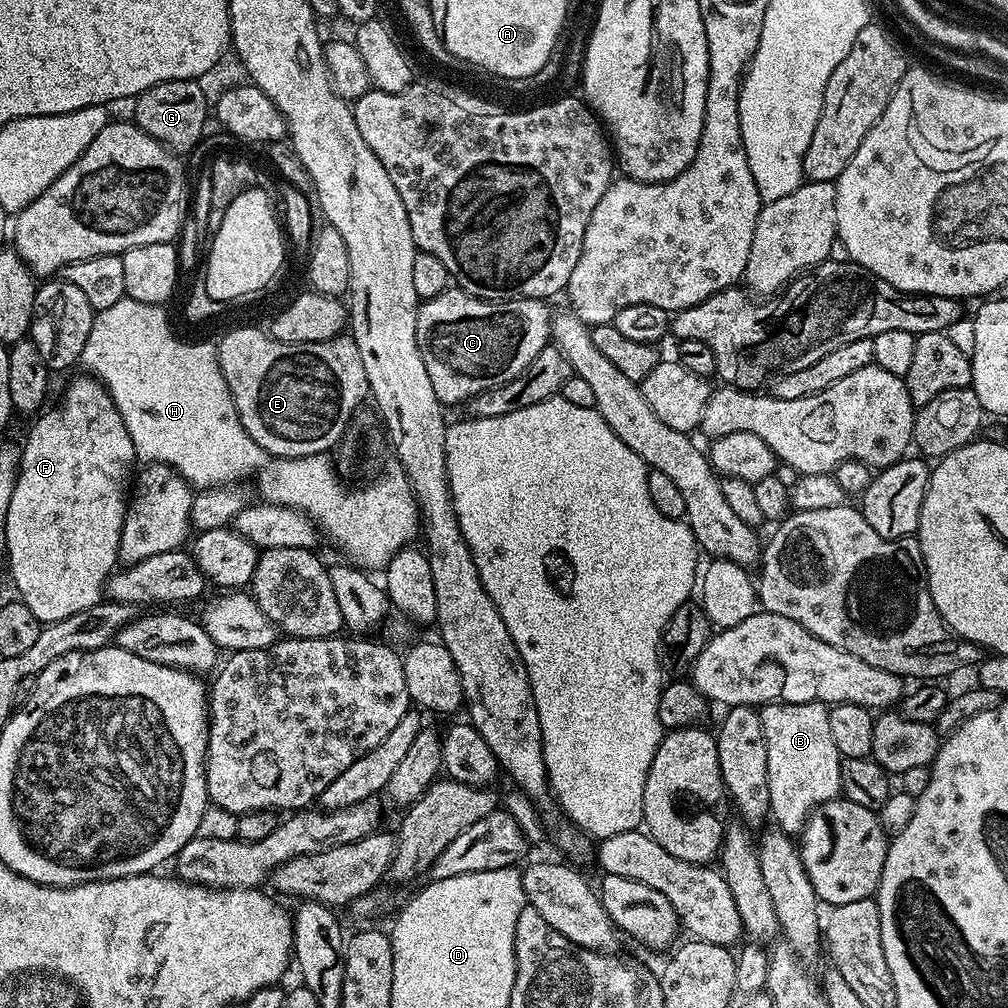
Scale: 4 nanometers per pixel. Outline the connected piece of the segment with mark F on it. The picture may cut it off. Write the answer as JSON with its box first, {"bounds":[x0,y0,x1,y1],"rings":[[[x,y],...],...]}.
{"bounds":[2,378,137,625],"rings":[[[95,378],[84,379],[88,380],[76,380],[65,390],[64,404],[58,405],[57,408],[50,409],[51,407],[49,407],[43,414],[35,417],[35,420],[37,419],[36,425],[29,430],[28,437],[22,440],[24,453],[19,466],[19,476],[13,488],[13,496],[10,498],[9,513],[6,514],[5,534],[2,537],[2,543],[8,547],[8,572],[12,575],[12,584],[16,587],[17,594],[20,595],[17,597],[26,606],[30,606],[30,614],[34,614],[34,618],[38,618],[41,625],[62,622],[62,618],[70,618],[70,614],[78,614],[90,606],[101,603],[108,577],[112,575],[118,564],[124,511],[128,509],[130,481],[134,476],[132,464],[137,463],[134,442],[130,442],[130,434],[122,422],[122,414],[118,414],[110,394],[99,380]]]}

